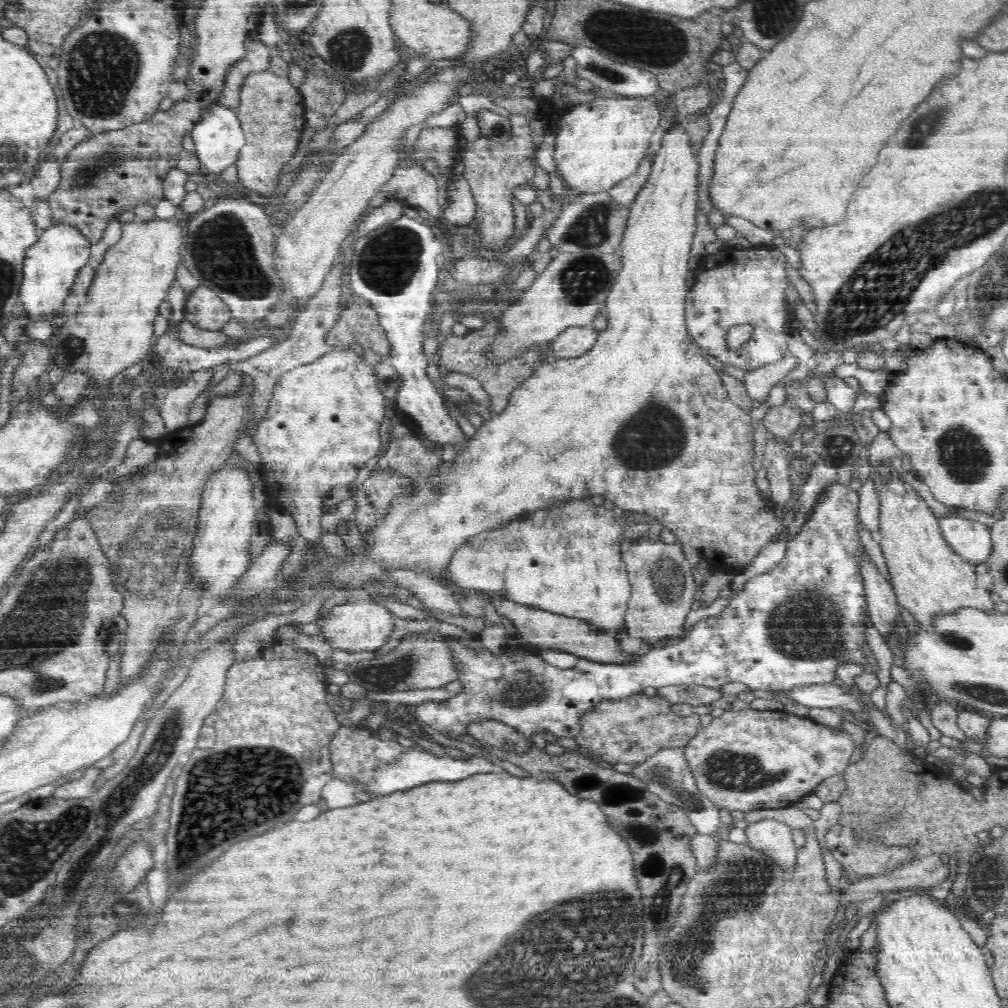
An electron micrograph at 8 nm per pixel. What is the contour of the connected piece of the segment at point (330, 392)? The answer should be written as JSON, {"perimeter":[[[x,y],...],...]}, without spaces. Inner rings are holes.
{"perimeter":[[[334,348],[334,352],[328,352],[328,354],[322,355],[322,358],[316,359],[316,362],[294,367],[279,376],[279,380],[276,382],[276,386],[274,386],[272,398],[269,401],[266,416],[264,416],[258,424],[258,428],[256,428],[253,442],[257,446],[260,457],[262,457],[260,473],[262,474],[268,504],[271,508],[278,511],[290,513],[296,521],[299,534],[312,544],[314,550],[320,550],[320,536],[322,536],[323,532],[320,518],[322,518],[322,515],[325,513],[321,507],[323,501],[318,500],[324,498],[334,487],[350,484],[356,476],[358,476],[358,472],[364,468],[366,462],[378,455],[378,450],[380,450],[380,446],[382,446],[382,438],[380,438],[380,432],[378,430],[380,430],[380,424],[382,424],[382,420],[384,420],[387,399],[382,395],[377,385],[378,380],[376,376],[374,376],[372,366],[370,366],[370,364],[364,364],[364,358],[362,358],[362,356],[358,356],[356,352],[352,352],[352,349],[337,350]]]}

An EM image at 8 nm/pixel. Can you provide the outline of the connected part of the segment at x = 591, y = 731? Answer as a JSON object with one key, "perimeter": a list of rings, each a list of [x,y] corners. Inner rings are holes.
{"perimeter":[[[651,691],[631,694],[620,700],[605,700],[598,702],[592,709],[588,710],[581,717],[580,733],[574,738],[581,751],[594,760],[605,760],[610,764],[638,764],[656,754],[662,748],[685,747],[687,742],[695,734],[699,727],[694,716],[678,717],[672,712],[672,705],[667,698],[661,697]]]}

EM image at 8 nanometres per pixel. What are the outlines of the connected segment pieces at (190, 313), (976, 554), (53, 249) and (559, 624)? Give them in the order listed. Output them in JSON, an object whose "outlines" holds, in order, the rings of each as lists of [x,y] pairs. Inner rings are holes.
{"outlines":[[[[199,285],[185,301],[185,319],[204,332],[222,330],[232,320],[228,305],[206,286]]],[[[960,516],[938,518],[943,540],[970,564],[985,562],[990,556],[991,534],[988,526]]],[[[50,225],[39,232],[34,246],[25,252],[23,279],[20,287],[20,302],[28,320],[54,320],[58,308],[64,306],[66,298],[76,281],[78,272],[90,261],[90,242],[74,226]]],[[[493,600],[492,611],[505,616],[516,627],[520,636],[538,646],[539,649],[558,650],[569,652],[580,659],[588,659],[594,662],[606,664],[621,664],[638,660],[638,655],[630,655],[620,650],[620,643],[614,635],[594,627],[586,619],[567,617],[566,615],[554,614],[549,610],[536,609],[524,606],[508,600]]]]}

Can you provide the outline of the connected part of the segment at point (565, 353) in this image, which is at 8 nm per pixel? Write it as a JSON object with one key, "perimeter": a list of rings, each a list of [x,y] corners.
{"perimeter":[[[572,326],[566,328],[558,334],[558,338],[552,341],[552,350],[554,358],[570,359],[583,356],[594,347],[598,340],[599,331],[593,326]]]}

